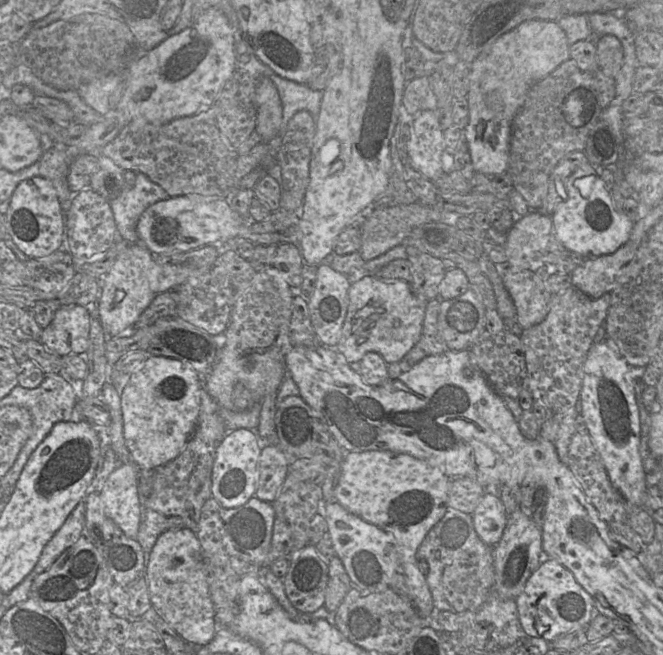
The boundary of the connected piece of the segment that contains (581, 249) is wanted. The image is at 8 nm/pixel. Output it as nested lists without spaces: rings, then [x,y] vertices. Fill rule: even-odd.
[[[584,164],[567,181],[567,198],[552,215],[554,235],[564,247],[577,256],[596,258],[616,252],[629,239],[635,221],[618,210],[597,169]]]

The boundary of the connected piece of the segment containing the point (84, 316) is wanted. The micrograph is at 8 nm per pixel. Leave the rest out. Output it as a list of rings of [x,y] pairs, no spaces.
[[[82,305],[63,306],[54,311],[52,322],[42,330],[40,342],[59,356],[85,355],[89,347],[91,316]]]

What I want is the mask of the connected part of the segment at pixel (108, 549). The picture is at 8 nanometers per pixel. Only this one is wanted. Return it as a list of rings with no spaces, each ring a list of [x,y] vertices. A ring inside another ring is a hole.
[[[89,491],[84,497],[85,517],[82,535],[97,548],[102,555],[115,583],[128,587],[140,576],[145,576],[147,554],[136,539],[127,537],[121,529],[106,516],[101,497],[96,491]]]

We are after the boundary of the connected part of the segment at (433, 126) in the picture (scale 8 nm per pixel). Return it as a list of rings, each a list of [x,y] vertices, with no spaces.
[[[420,110],[413,118],[410,131],[410,164],[425,178],[434,182],[444,173],[444,154],[444,131],[436,111]]]

